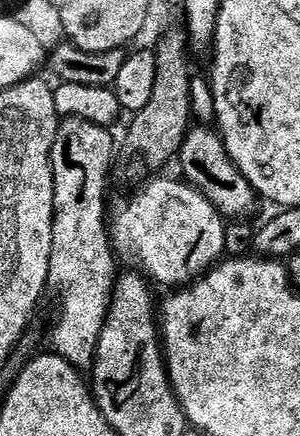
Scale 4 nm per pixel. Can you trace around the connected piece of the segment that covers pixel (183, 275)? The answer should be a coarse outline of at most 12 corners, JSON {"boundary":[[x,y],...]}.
{"boundary":[[147,181],[111,217],[121,265],[176,290],[221,263],[226,220]]}

